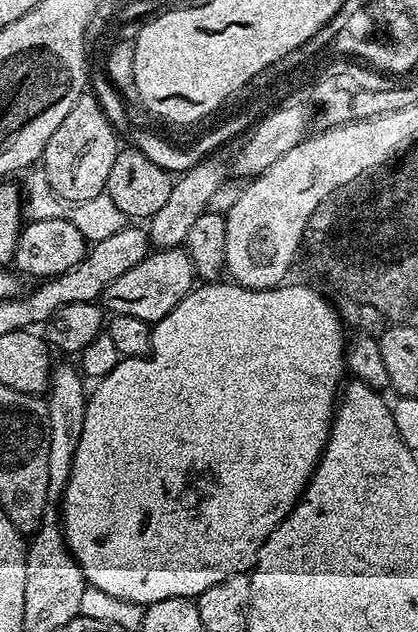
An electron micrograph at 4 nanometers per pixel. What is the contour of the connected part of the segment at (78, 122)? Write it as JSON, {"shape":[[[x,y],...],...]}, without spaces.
{"shape":[[[85,90],[78,102],[74,102],[70,114],[62,118],[58,130],[50,134],[50,142],[46,142],[42,165],[50,186],[54,186],[54,194],[70,202],[86,202],[105,195],[110,169],[114,167],[114,158],[122,147],[121,141],[116,141],[116,136],[118,130],[110,118],[106,118],[96,95]]]}

